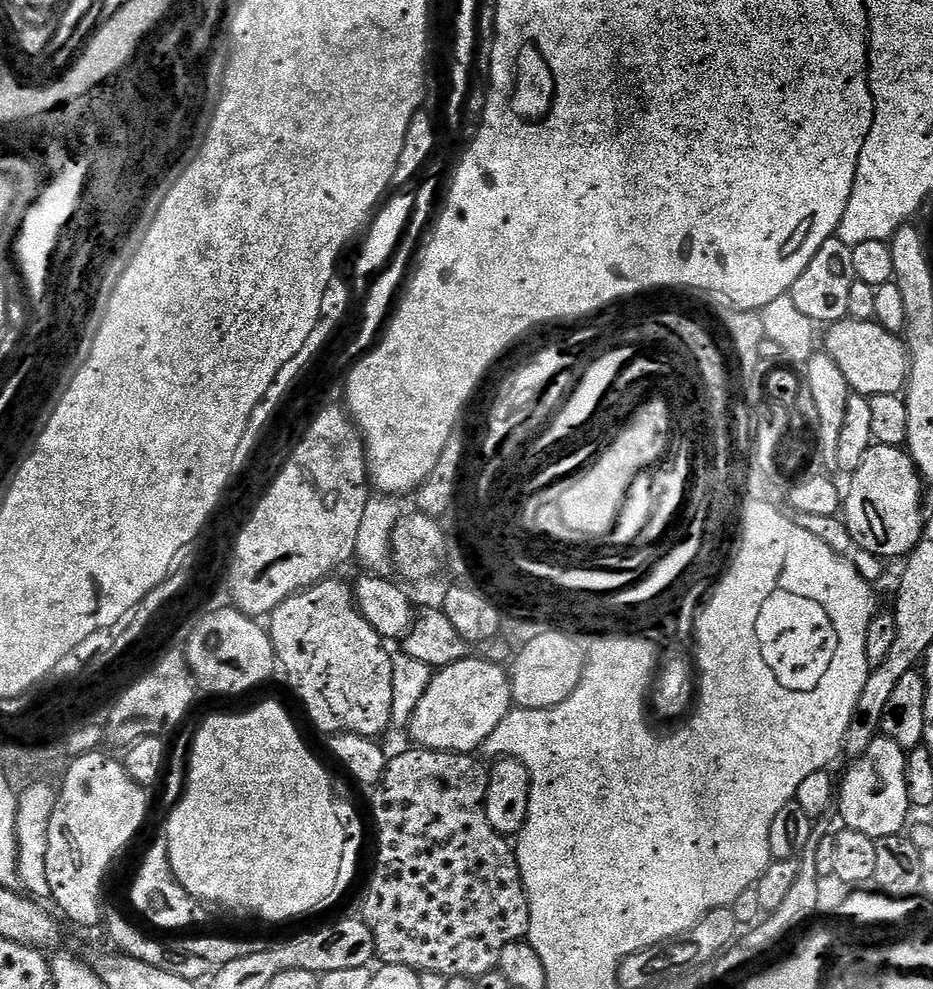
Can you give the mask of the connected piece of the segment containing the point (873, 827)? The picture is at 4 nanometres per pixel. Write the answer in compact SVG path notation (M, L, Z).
M883 734L873 738L861 750L845 770L844 781L841 779L838 784L838 812L840 808L843 827L858 830L858 834L866 834L874 841L898 836L905 831L910 811L907 762L905 748Z

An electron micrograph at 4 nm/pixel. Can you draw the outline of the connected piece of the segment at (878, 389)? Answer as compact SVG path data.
M851 318L827 325L825 332L828 333L822 336L823 351L838 362L838 370L846 374L846 382L852 387L853 393L870 397L905 391L910 361L905 341L897 333L887 332L875 322Z

